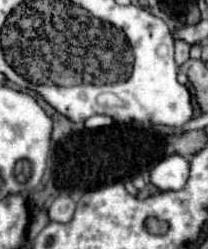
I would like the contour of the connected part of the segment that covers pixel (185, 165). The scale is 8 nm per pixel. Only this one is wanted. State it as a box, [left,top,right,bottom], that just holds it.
[149,154,189,190]

